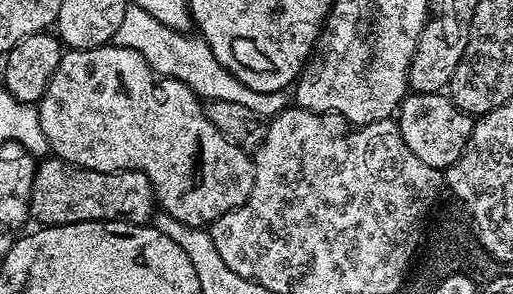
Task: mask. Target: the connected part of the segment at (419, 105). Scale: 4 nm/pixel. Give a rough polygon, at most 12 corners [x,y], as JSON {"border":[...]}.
{"border":[[407,93],[399,134],[417,159],[445,172],[475,119],[445,93]]}

